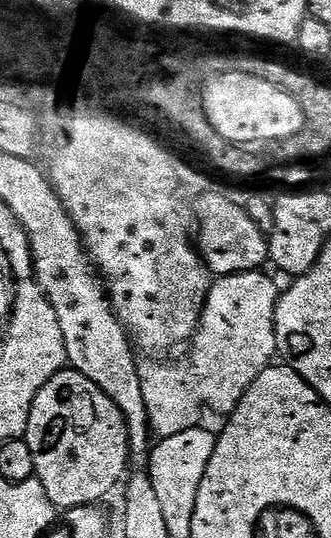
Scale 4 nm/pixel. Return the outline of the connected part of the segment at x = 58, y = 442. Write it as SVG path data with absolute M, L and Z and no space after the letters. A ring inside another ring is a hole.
M70 367L53 375L38 391L25 439L33 451L38 484L59 511L99 503L128 472L131 448L122 411L97 383Z

